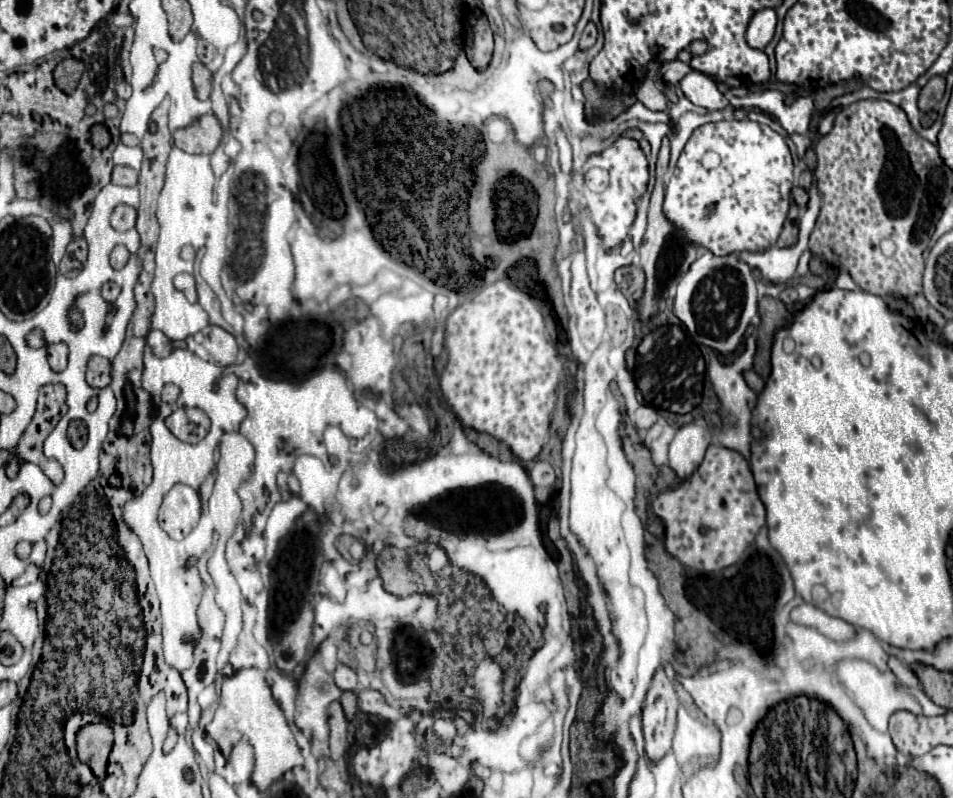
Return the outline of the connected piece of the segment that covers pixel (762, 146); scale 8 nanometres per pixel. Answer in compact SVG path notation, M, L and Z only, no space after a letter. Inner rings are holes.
M721 120L699 126L685 144L679 162L675 166L675 172L665 188L663 212L677 228L683 230L689 242L707 248L717 256L725 256L731 252L739 254L743 250L757 252L777 242L777 236L789 210L791 186L793 186L791 152L777 132L773 132L765 124L751 120ZM709 150L721 156L721 164L711 170L707 170L701 162L703 154Z

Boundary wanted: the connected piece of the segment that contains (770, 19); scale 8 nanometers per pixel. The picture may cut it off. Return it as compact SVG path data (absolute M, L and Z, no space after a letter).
M763 8L763 10L755 12L755 16L751 18L751 24L747 28L747 44L751 48L765 50L765 46L771 42L773 34L775 34L775 24L777 24L777 16L775 16L773 8Z

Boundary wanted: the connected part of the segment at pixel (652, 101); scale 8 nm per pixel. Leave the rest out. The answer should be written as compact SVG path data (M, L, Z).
M647 78L639 90L637 90L637 100L643 102L645 98L645 106L647 108L657 108L657 110L667 110L667 100L665 100L665 94L661 92L659 84L653 80L653 78Z

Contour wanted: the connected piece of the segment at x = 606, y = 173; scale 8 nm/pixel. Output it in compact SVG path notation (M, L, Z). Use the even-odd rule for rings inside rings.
M619 138L611 148L603 150L599 156L591 156L585 162L587 168L587 186L585 186L585 200L589 204L589 218L601 234L601 240L607 250L615 248L623 242L623 236L617 236L615 230L627 230L635 218L635 200L643 196L647 188L649 168L647 158L641 152L637 140Z

